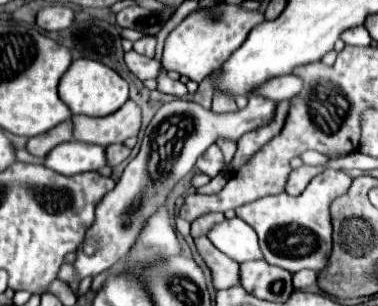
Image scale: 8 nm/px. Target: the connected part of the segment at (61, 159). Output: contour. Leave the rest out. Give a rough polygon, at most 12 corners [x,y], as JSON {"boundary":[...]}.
{"boundary":[[68,141],[44,165],[62,175],[106,165],[102,145]]}

